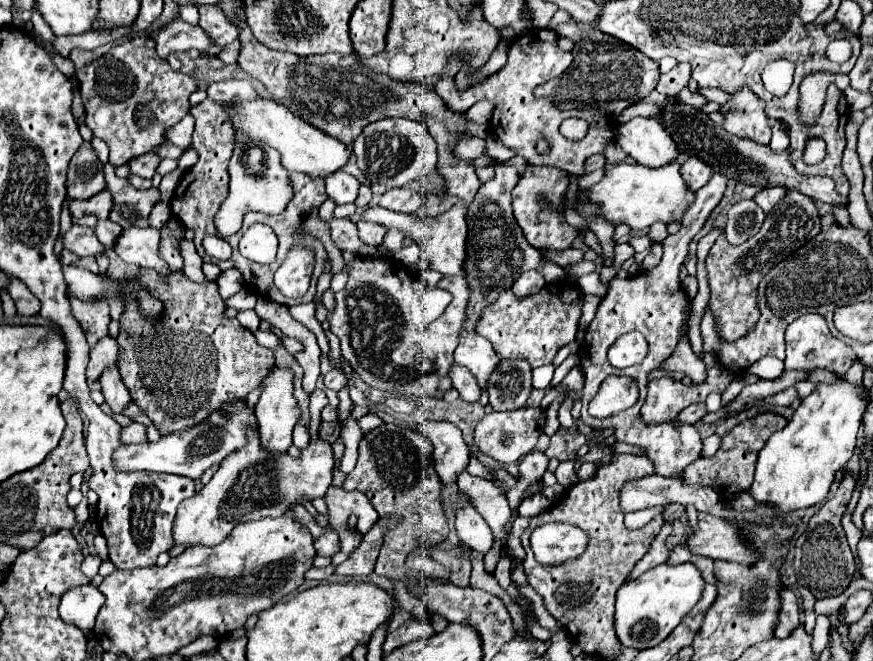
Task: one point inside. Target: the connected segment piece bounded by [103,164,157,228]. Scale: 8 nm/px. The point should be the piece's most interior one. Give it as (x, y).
(131, 207)

